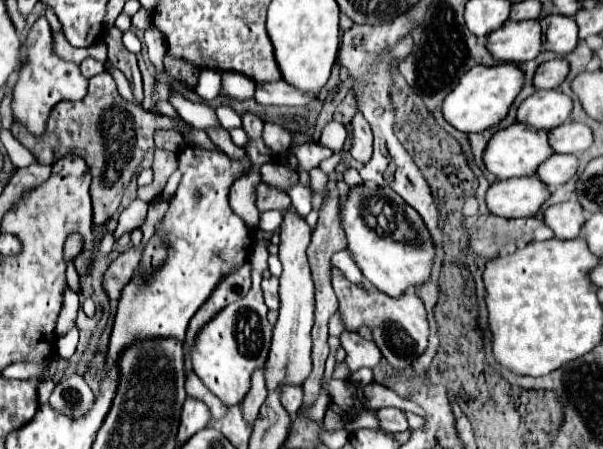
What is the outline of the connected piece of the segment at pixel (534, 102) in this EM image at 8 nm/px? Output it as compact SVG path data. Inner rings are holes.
M559 89L535 91L517 109L517 121L533 125L537 129L555 129L569 119L573 111L573 99Z

